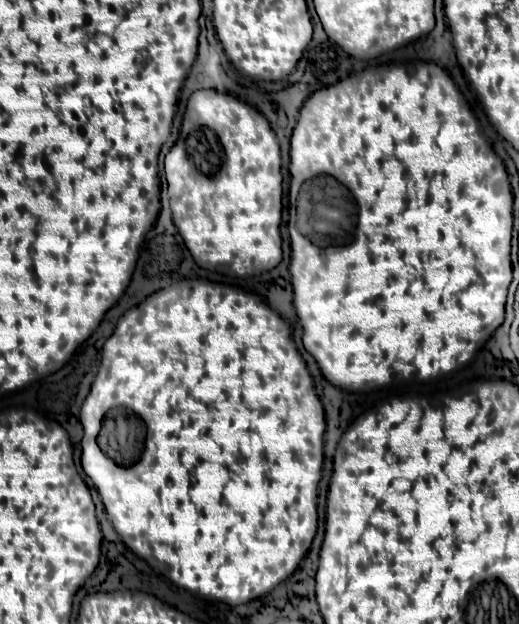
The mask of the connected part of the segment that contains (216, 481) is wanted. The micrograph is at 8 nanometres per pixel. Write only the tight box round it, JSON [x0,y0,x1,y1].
[80,278,324,606]

